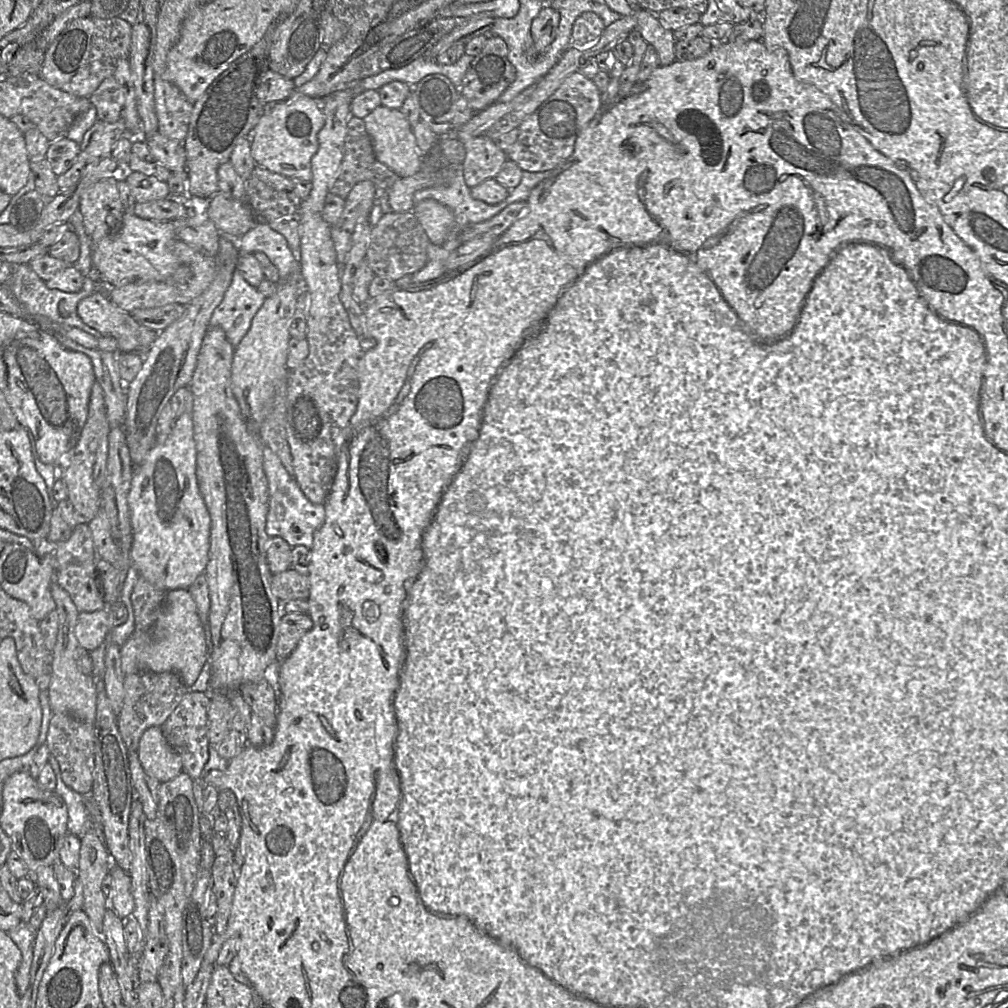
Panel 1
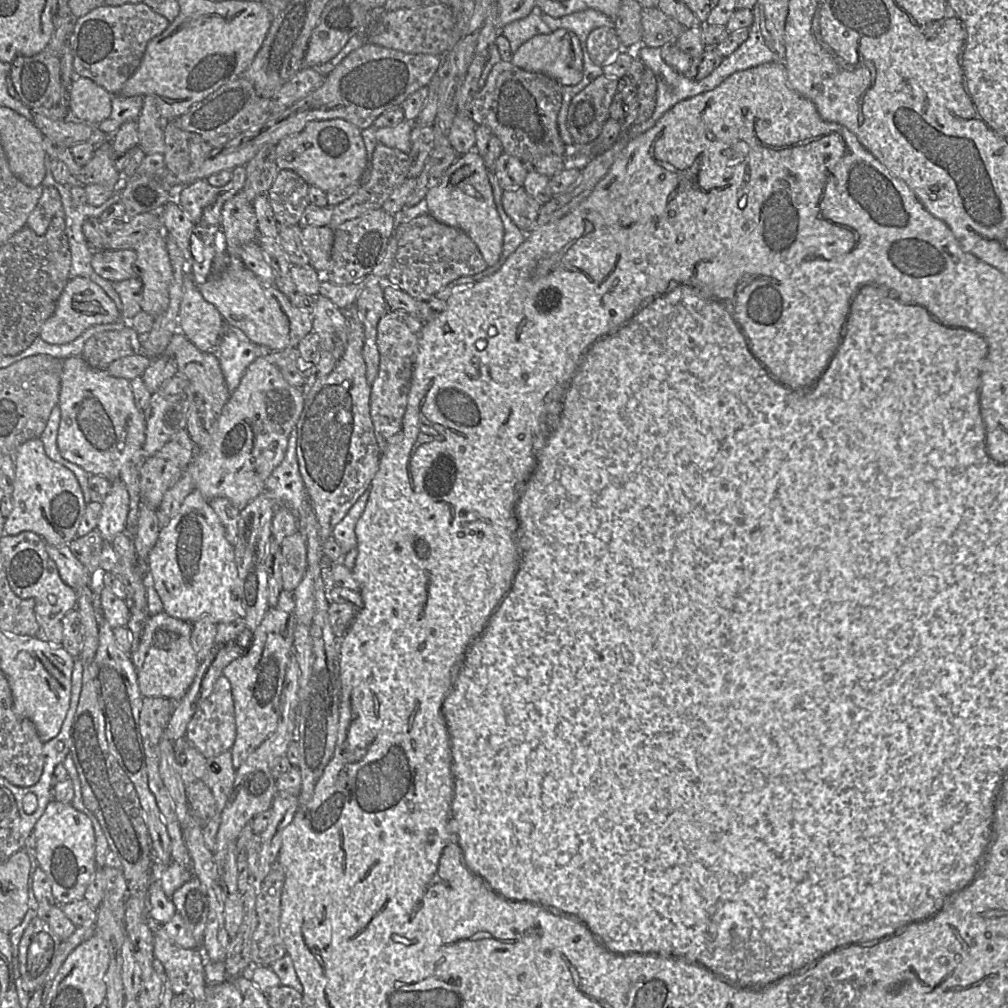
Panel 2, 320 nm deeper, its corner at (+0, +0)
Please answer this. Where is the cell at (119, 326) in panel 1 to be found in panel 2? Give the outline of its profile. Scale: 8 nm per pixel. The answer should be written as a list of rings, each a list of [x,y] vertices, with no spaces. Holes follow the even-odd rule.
[[[181,332],[175,333],[162,356],[173,358],[177,364],[177,373],[185,376],[191,384],[195,397],[200,398],[208,411],[219,415],[230,398],[222,370],[217,357],[212,352],[201,352]]]

